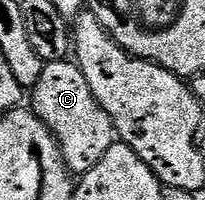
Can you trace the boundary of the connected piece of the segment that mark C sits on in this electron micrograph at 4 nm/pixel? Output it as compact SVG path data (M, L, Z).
M59 59L53 63L45 63L38 85L31 88L30 99L31 95L31 110L36 112L36 116L43 123L51 127L53 135L60 140L73 176L85 175L91 167L98 165L98 161L106 157L106 149L110 149L117 142L116 126L110 113L106 113L106 109L98 105L94 93L90 91L89 82L75 61Z

